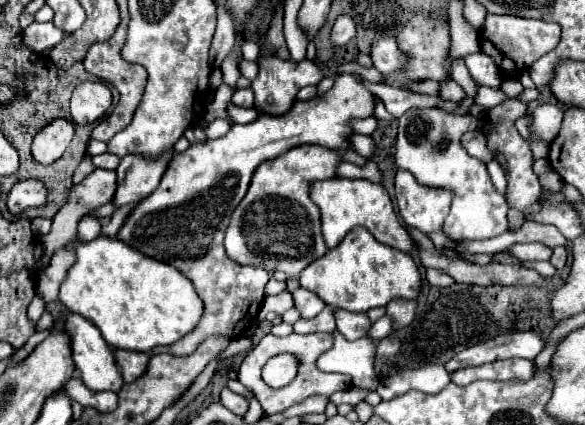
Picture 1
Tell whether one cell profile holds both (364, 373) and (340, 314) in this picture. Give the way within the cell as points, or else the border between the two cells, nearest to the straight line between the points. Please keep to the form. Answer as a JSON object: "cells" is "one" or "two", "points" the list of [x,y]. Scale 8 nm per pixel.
{"cells":"two","points":[[337,330],[348,341],[357,341],[358,339],[361,339],[365,336]]}

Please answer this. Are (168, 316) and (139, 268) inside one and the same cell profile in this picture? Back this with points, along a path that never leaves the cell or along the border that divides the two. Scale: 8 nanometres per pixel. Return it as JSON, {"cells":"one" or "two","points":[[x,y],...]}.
{"cells":"one","points":[[154,313]]}

